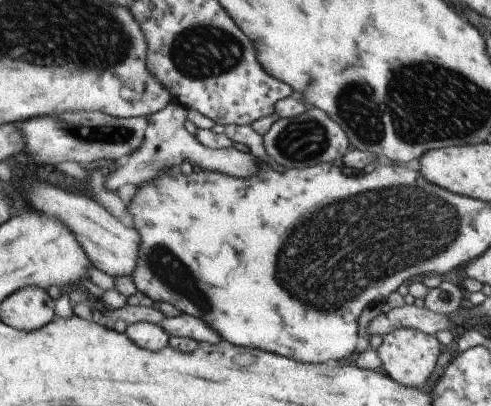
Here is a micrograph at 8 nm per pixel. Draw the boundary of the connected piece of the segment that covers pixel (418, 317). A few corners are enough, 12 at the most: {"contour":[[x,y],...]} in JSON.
{"contour":[[414,304],[376,316],[366,334],[384,336],[406,327],[435,335],[451,330],[446,313]]}

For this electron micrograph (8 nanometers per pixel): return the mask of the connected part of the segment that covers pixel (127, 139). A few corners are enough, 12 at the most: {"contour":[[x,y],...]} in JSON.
{"contour":[[100,111],[22,122],[32,160],[120,160],[148,121]]}

